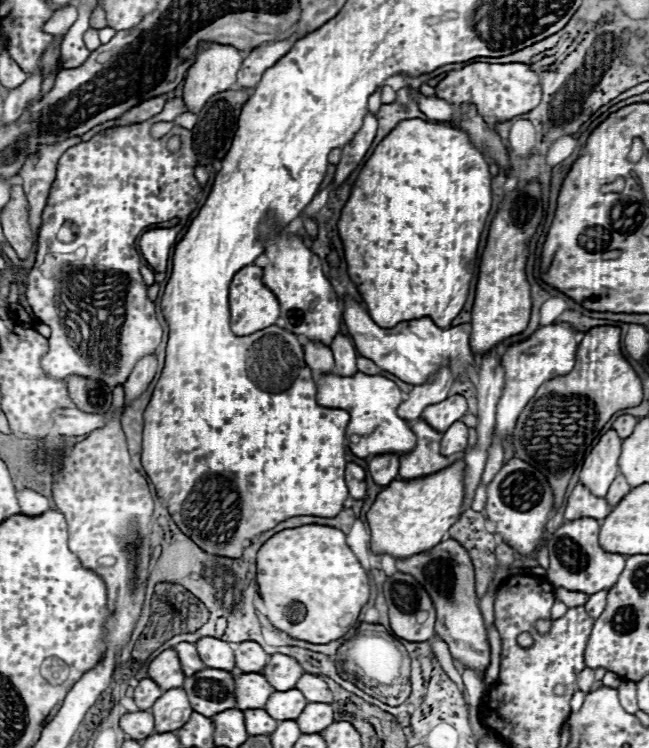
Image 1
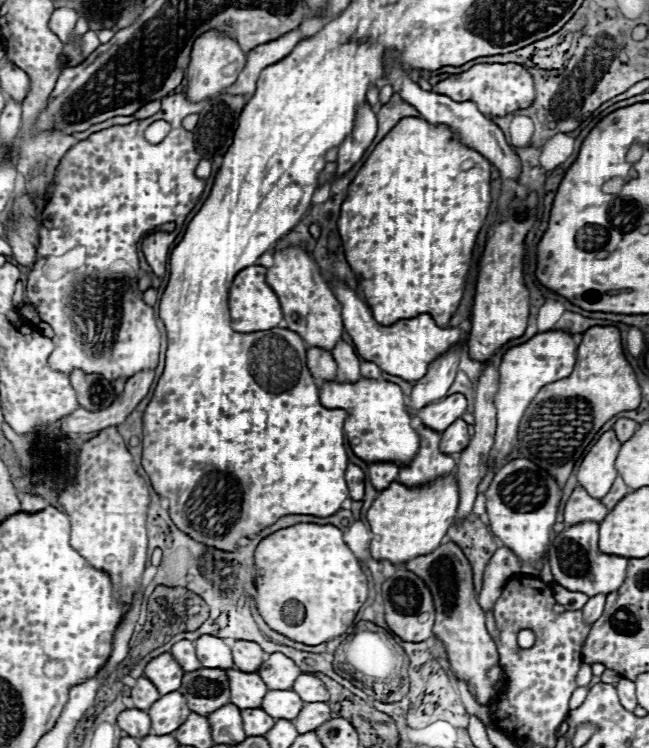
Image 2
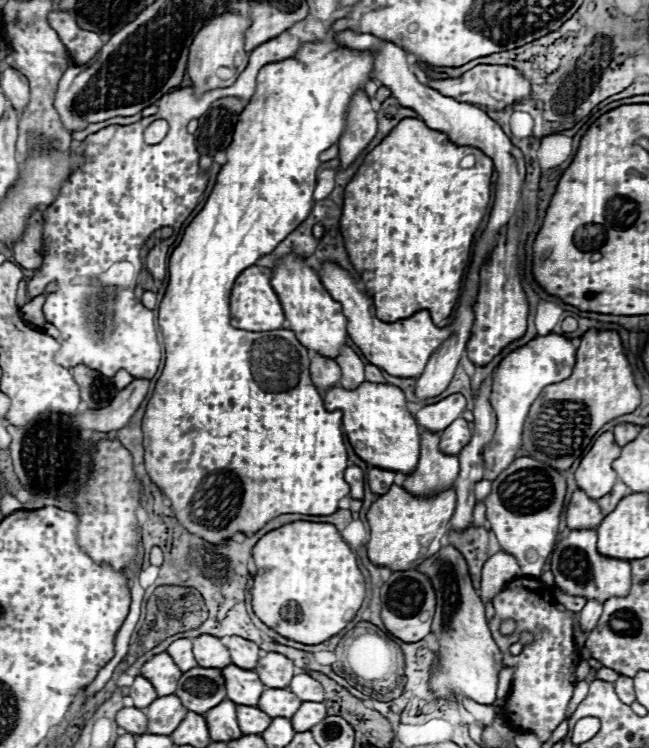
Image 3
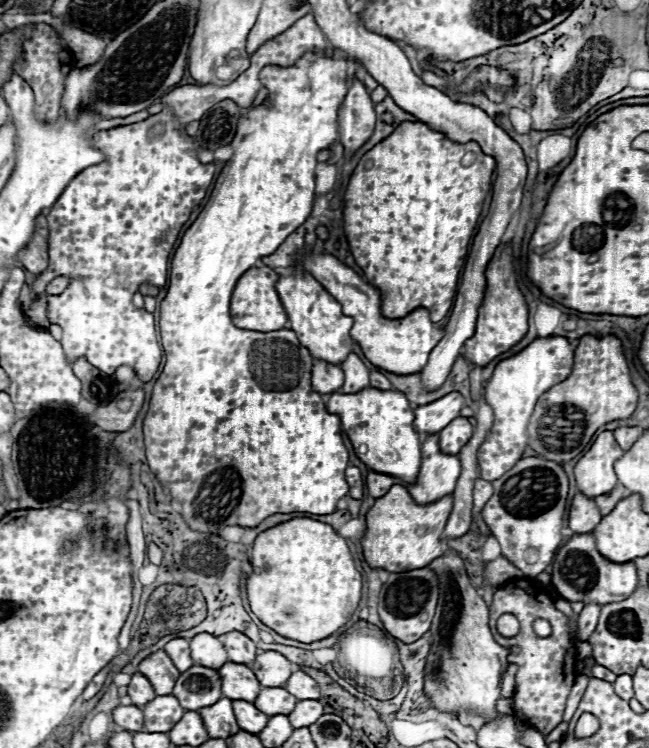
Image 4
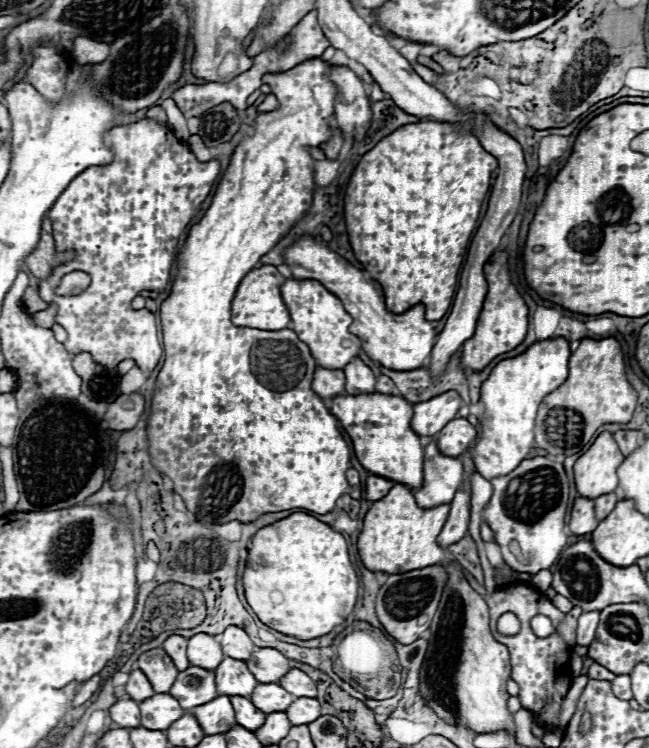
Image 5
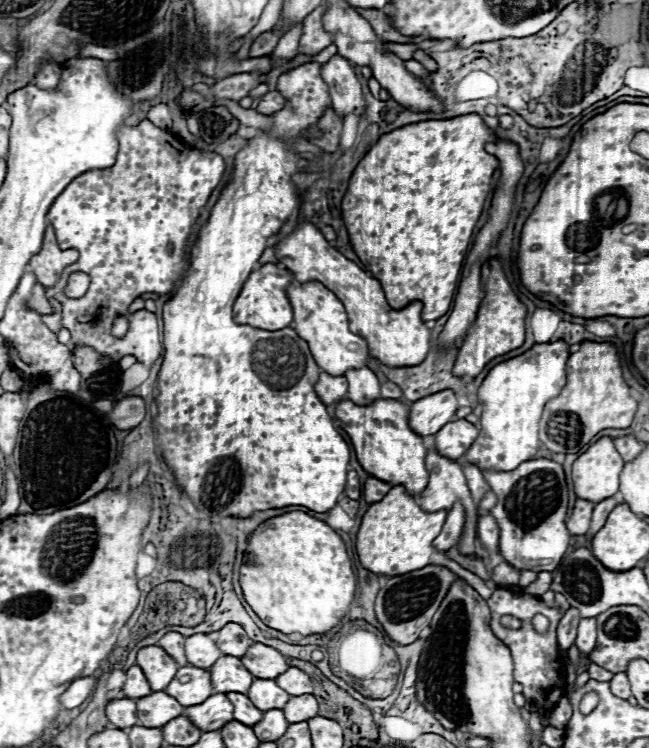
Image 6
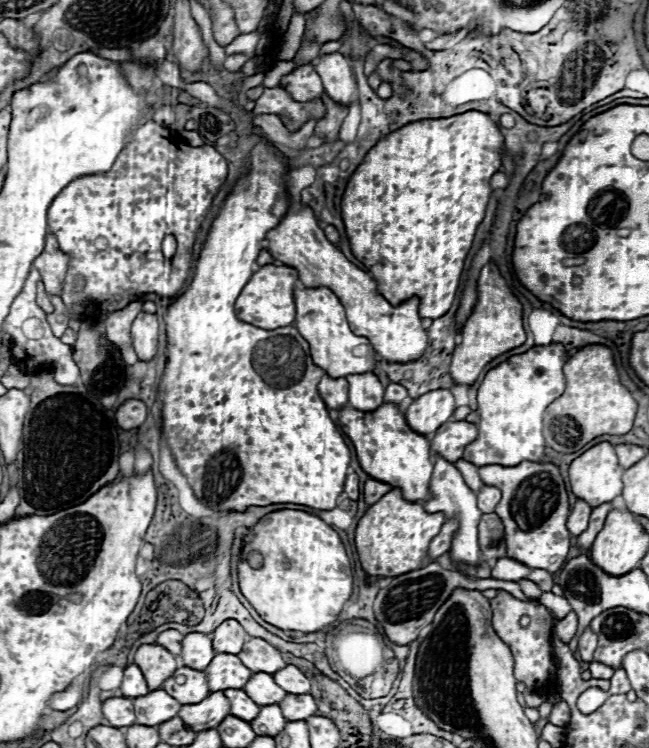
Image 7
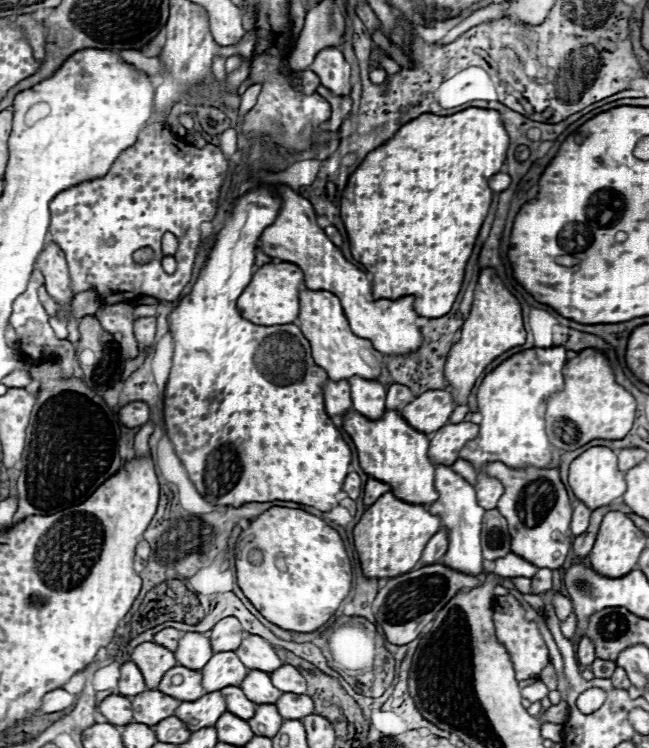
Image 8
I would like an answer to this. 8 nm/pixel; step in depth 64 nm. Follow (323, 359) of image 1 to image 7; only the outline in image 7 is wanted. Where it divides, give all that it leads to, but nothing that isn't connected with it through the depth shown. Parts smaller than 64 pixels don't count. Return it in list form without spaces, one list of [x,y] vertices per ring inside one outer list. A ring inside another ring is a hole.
[[[324,374],[318,384],[318,394],[328,408],[338,410],[348,404],[348,382],[346,378],[330,378],[328,374]]]

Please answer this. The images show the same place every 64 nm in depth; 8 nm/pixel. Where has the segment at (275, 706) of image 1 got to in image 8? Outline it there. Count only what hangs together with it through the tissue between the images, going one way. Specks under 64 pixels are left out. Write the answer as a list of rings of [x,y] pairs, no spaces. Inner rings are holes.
[[[250,670],[240,688],[250,700],[256,700],[256,704],[276,704],[276,700],[284,694],[272,684],[270,674],[262,670]]]

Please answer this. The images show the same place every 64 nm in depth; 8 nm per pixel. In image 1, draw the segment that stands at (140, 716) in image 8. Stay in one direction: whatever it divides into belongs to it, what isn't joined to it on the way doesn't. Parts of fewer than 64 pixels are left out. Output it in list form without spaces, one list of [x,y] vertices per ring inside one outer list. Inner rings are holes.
[[[184,688],[166,690],[154,702],[152,714],[154,714],[154,722],[156,722],[154,732],[174,732],[174,730],[182,728],[192,714],[186,690]]]

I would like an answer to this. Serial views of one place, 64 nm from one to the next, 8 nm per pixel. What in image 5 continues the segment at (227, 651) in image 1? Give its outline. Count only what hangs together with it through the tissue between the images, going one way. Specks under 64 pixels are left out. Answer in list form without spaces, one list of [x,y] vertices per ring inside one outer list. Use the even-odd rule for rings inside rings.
[[[196,634],[188,640],[188,658],[192,666],[216,670],[224,660],[220,642],[210,634]]]

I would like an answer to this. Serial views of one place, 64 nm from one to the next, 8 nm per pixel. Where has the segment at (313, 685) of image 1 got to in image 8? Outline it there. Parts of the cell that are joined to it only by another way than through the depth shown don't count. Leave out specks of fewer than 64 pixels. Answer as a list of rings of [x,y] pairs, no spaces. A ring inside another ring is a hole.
[[[290,664],[280,666],[276,672],[270,674],[270,678],[276,684],[276,688],[280,688],[282,692],[292,692],[292,694],[304,694],[306,692],[304,676]]]

